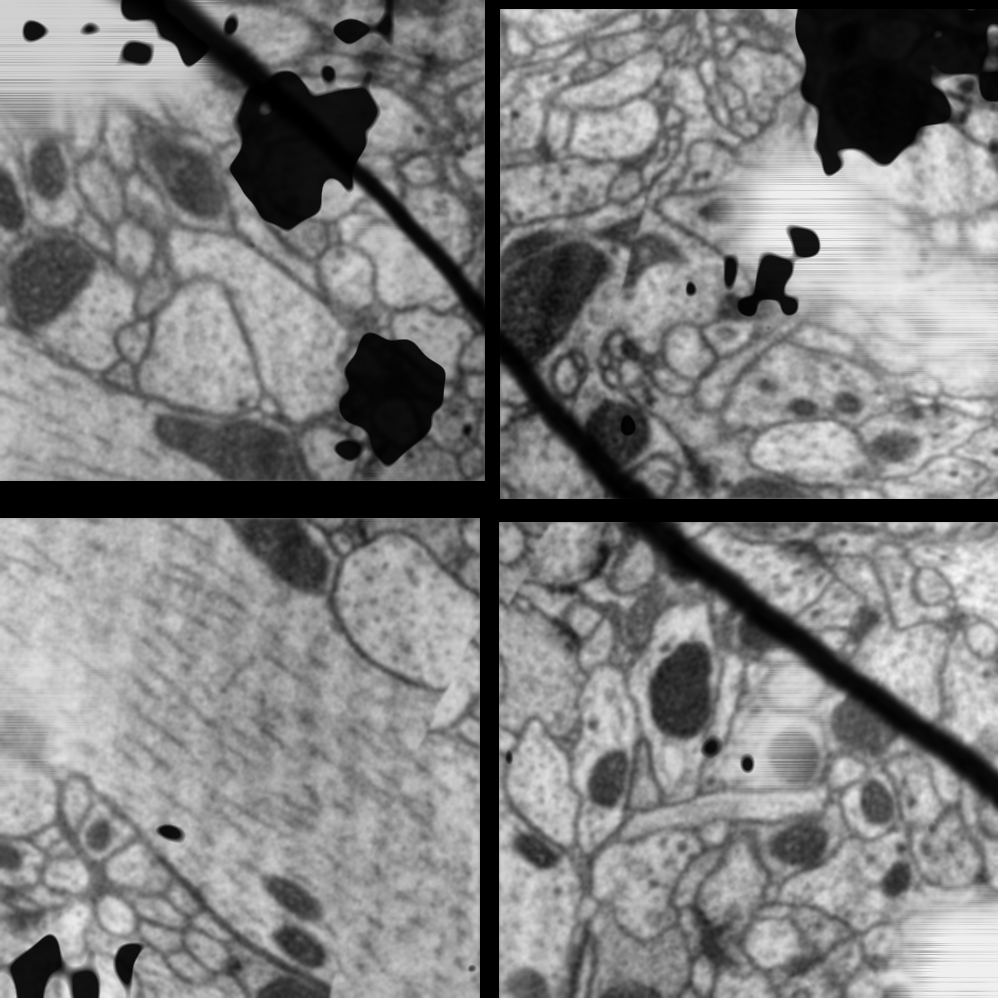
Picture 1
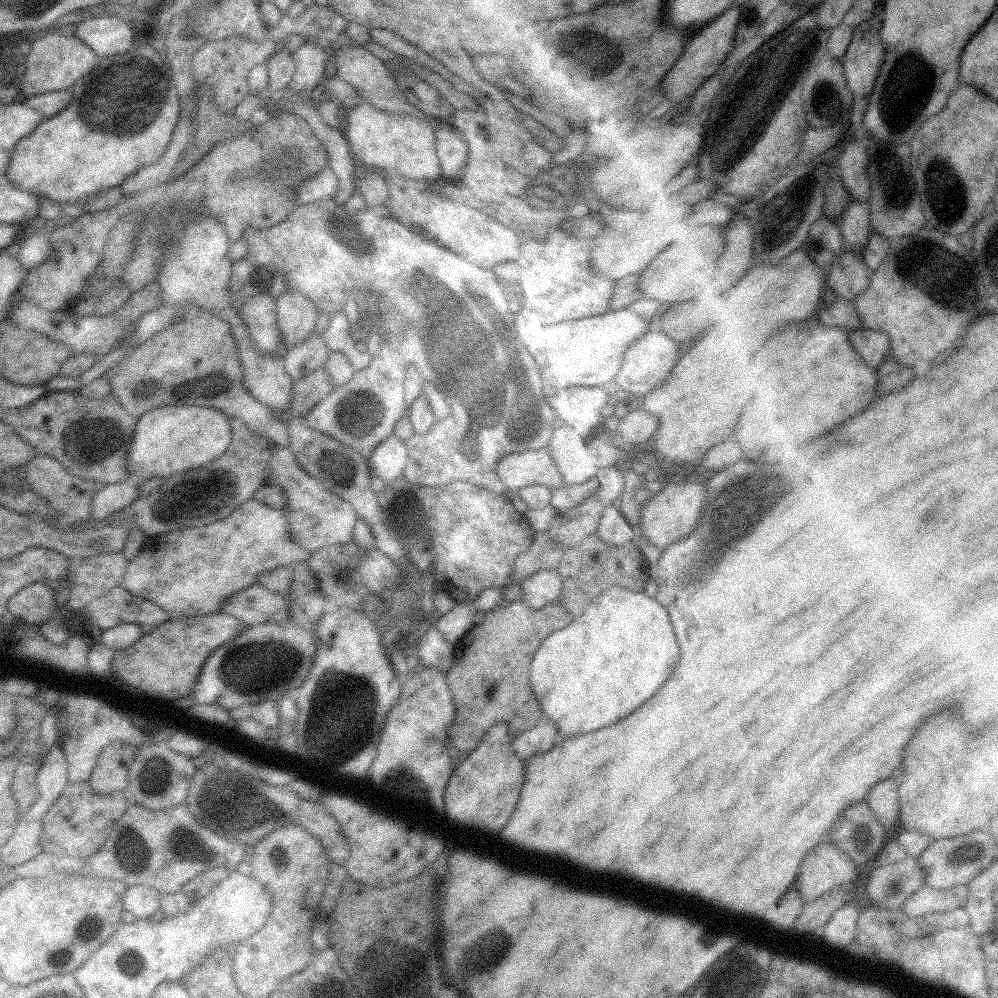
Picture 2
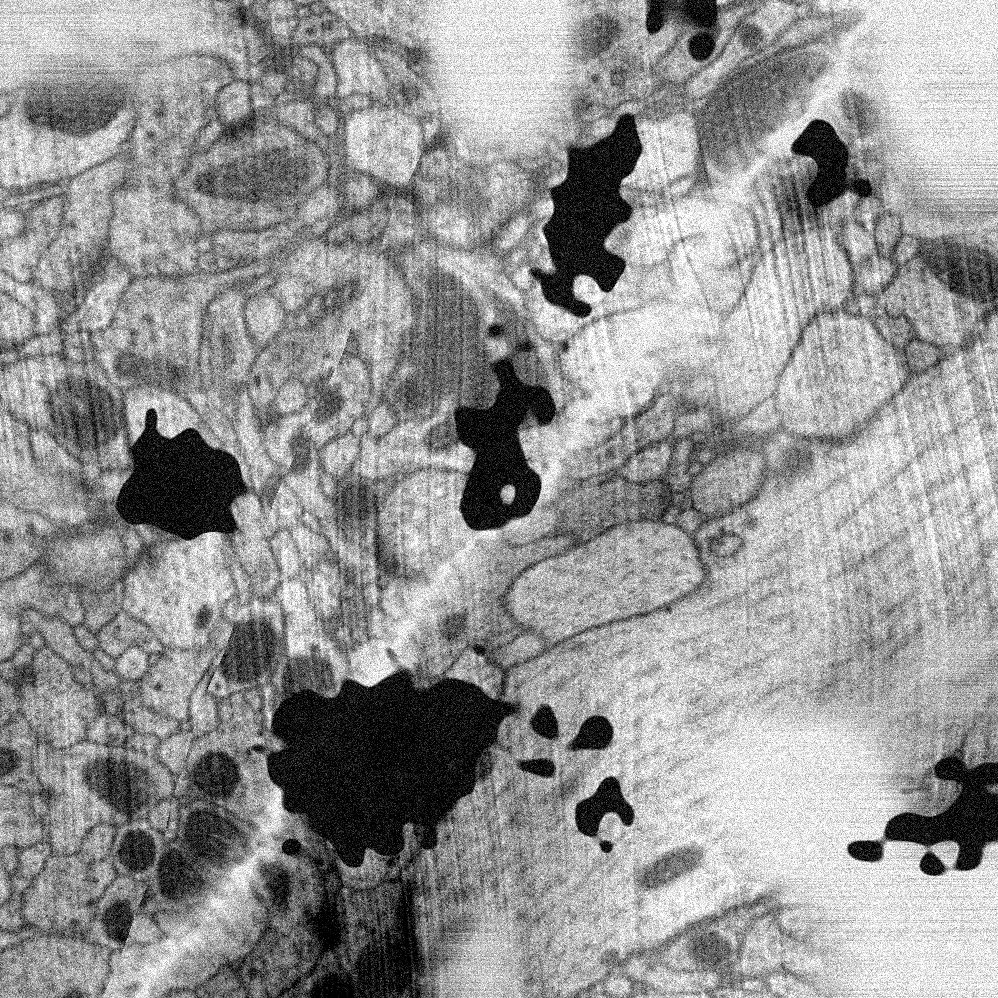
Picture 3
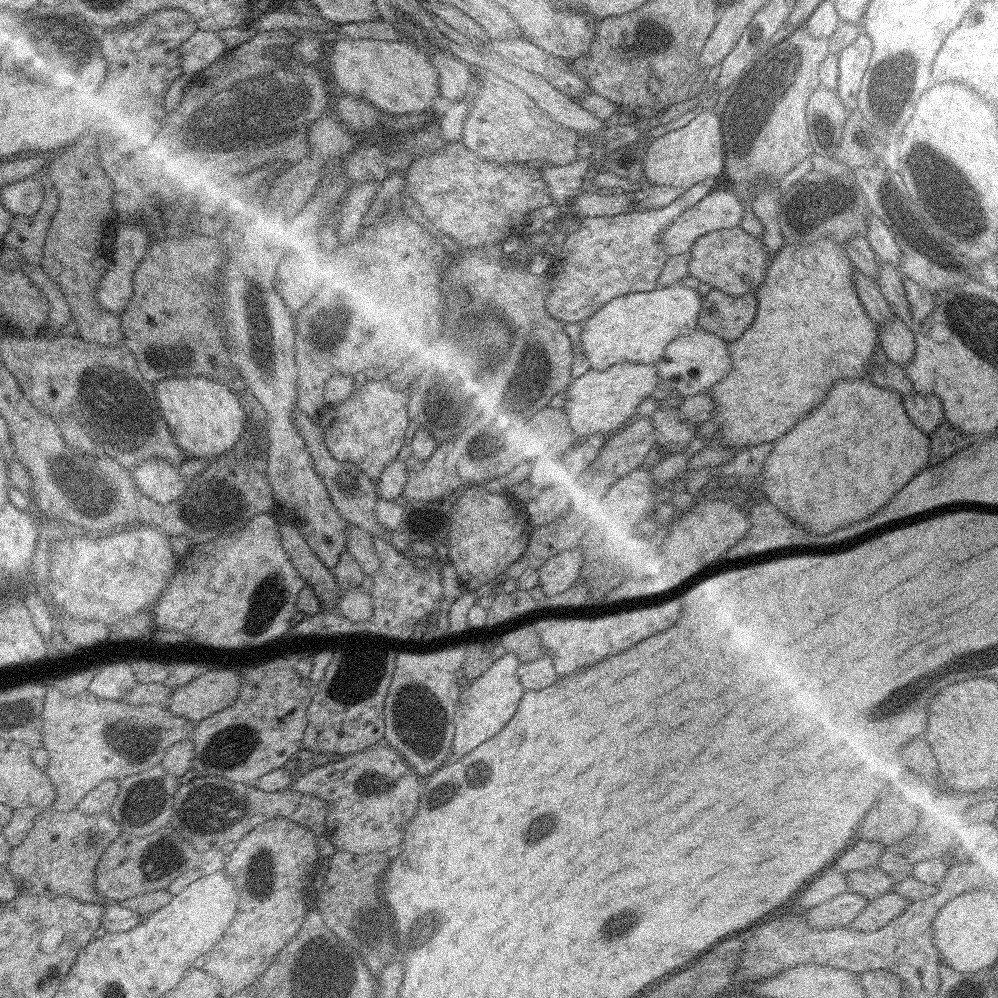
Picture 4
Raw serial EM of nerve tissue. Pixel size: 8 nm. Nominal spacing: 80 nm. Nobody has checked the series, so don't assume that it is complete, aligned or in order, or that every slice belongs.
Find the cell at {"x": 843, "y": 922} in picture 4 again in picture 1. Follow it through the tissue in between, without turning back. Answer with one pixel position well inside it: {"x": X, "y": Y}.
{"x": 211, "y": 954}

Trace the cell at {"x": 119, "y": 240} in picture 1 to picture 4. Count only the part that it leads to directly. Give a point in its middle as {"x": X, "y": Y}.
{"x": 897, "y": 341}

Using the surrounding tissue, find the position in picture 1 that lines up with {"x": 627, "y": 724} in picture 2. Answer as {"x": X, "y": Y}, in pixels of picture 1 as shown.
{"x": 382, "y": 675}

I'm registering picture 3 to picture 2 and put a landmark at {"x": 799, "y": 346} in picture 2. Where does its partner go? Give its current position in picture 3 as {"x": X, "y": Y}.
{"x": 828, "y": 324}

